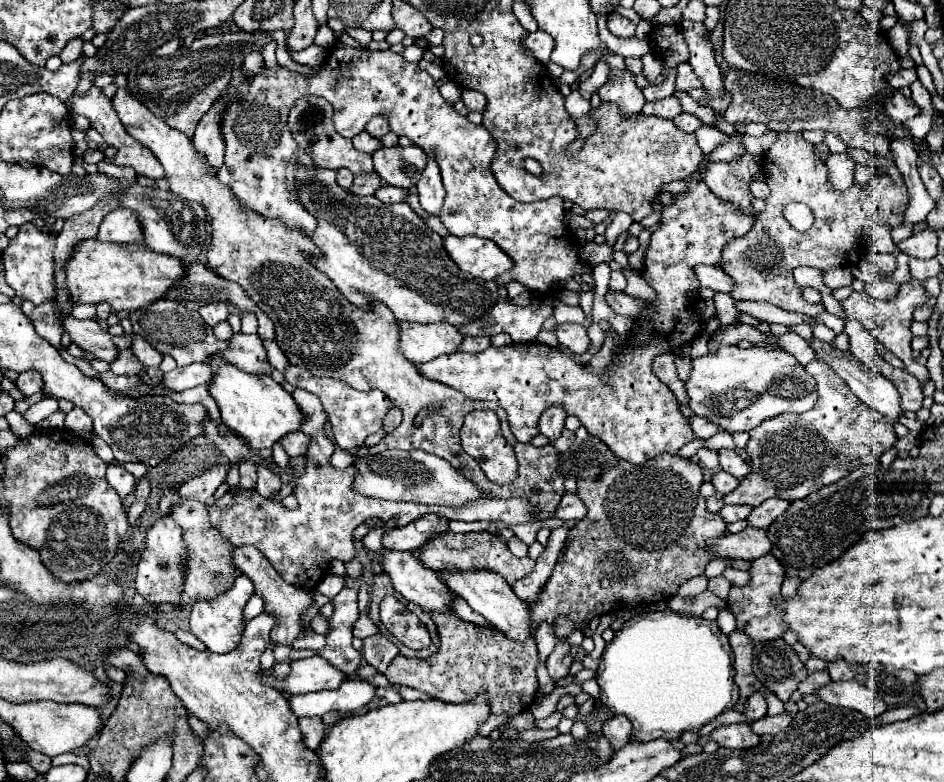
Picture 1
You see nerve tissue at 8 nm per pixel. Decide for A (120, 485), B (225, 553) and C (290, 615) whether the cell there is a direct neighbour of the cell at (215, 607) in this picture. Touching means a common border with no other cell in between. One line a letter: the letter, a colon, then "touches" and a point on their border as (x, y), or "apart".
A: apart
B: touches (217, 594)
C: touches (249, 579)

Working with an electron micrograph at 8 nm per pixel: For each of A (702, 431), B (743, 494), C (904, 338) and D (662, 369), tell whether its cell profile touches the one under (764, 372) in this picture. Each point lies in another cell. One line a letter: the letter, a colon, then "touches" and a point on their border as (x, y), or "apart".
A: touches (708, 419)
B: touches (795, 412)
C: apart
D: touches (686, 392)

